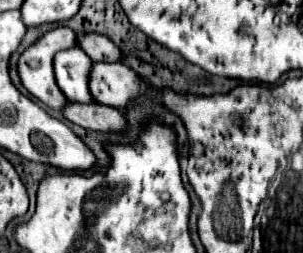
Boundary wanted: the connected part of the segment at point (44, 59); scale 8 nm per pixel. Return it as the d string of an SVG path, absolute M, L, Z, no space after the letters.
M57 27L57 29L51 29L49 33L45 33L35 45L25 49L25 53L19 59L19 77L21 77L21 83L25 85L25 89L37 101L41 101L43 105L47 105L51 109L57 109L57 111L61 111L69 101L63 95L63 91L59 91L59 85L55 83L53 57L55 57L55 53L65 51L65 49L73 49L73 47L79 47L79 35L69 27Z

